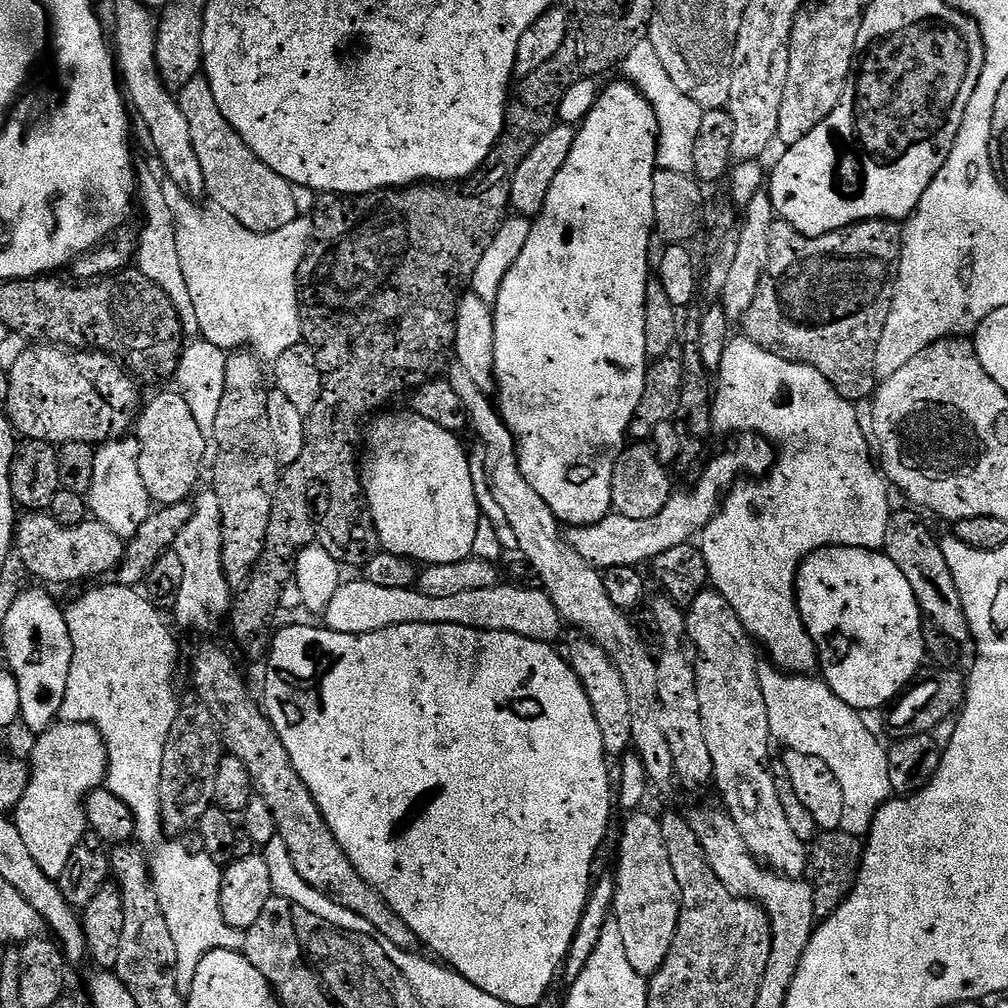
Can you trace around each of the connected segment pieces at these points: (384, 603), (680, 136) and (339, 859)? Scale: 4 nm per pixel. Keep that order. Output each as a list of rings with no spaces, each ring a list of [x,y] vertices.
[[[357,578],[349,584],[348,581],[341,583],[334,598],[330,598],[330,606],[322,614],[322,620],[330,631],[342,634],[366,634],[403,624],[453,624],[481,632],[509,632],[545,642],[556,642],[562,629],[560,612],[547,592],[536,586],[511,588],[507,582],[451,598],[426,598],[426,594],[415,587],[386,590],[386,586],[374,586],[374,582]]]
[[[651,40],[638,42],[634,50],[625,58],[622,65],[627,83],[633,84],[650,102],[658,122],[658,136],[656,138],[656,166],[659,171],[673,172],[687,176],[694,173],[694,142],[698,138],[698,126],[702,126],[705,109],[698,106],[678,86],[674,86],[670,74],[666,74],[662,62],[658,58],[658,50],[654,50]]]
[[[200,644],[192,652],[192,684],[196,687],[199,703],[206,705],[220,731],[220,743],[227,755],[238,758],[250,773],[250,782],[255,795],[266,802],[270,814],[274,814],[276,835],[286,844],[287,853],[303,882],[320,891],[338,906],[345,907],[370,922],[378,937],[386,938],[394,946],[407,952],[416,952],[418,941],[414,930],[406,926],[391,906],[384,901],[375,888],[369,886],[358,874],[350,858],[338,846],[326,818],[320,813],[306,782],[294,770],[282,738],[268,721],[261,705],[248,693],[236,664],[216,644]]]

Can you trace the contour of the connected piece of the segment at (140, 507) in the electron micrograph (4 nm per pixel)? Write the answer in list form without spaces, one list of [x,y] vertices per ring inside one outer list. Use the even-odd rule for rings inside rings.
[[[135,438],[110,440],[107,444],[99,445],[94,458],[94,482],[86,497],[91,515],[110,530],[114,530],[114,534],[118,534],[120,539],[125,542],[131,540],[134,534],[138,534],[138,526],[142,526],[142,522],[146,522],[148,513],[154,508],[154,501],[148,497],[146,486],[142,483],[142,474],[138,470],[139,457],[140,441]]]

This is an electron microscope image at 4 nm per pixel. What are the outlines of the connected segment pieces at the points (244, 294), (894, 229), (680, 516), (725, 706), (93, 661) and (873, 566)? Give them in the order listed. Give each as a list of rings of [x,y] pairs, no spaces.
[[[171,182],[164,184],[164,190],[167,205],[174,214],[179,261],[195,313],[198,314],[200,336],[225,350],[240,350],[247,346],[264,362],[277,360],[285,350],[290,350],[290,346],[301,343],[296,275],[304,255],[308,253],[308,241],[312,238],[311,223],[307,219],[297,218],[273,232],[251,232],[221,208],[196,208],[197,201],[185,196]]]
[[[777,219],[773,223],[772,229],[768,231],[768,261],[764,277],[758,286],[758,294],[754,298],[754,302],[750,302],[750,310],[746,310],[746,314],[742,317],[743,335],[758,346],[762,346],[762,350],[766,350],[778,358],[789,360],[795,364],[805,364],[818,370],[818,374],[822,374],[822,378],[826,378],[826,382],[830,382],[830,386],[834,386],[834,390],[838,390],[838,394],[842,394],[842,398],[855,402],[871,397],[878,387],[874,358],[878,354],[878,342],[882,342],[882,330],[886,326],[886,318],[890,318],[890,310],[896,293],[896,279],[900,273],[901,254],[902,228],[899,223],[890,220],[863,220],[860,224],[851,224],[849,228],[834,230],[830,234],[803,236],[801,232],[794,230],[794,226]]]
[[[740,434],[733,440],[736,441],[725,452],[718,453],[712,461],[709,459],[703,465],[705,468],[700,481],[689,492],[673,491],[666,506],[662,506],[662,510],[658,510],[654,518],[626,518],[609,514],[603,516],[596,524],[573,527],[566,536],[569,546],[593,568],[605,570],[610,567],[636,568],[643,566],[642,564],[647,565],[658,554],[674,550],[674,546],[689,543],[697,534],[703,533],[704,527],[720,511],[725,495],[732,491],[741,477],[767,477],[776,464],[778,453],[764,436]]]
[[[714,590],[699,592],[694,602],[686,609],[688,617],[688,639],[696,652],[696,685],[698,686],[698,707],[702,710],[702,734],[706,734],[706,746],[710,749],[714,788],[724,799],[723,811],[738,826],[738,834],[748,848],[748,853],[761,865],[782,876],[800,878],[809,871],[810,852],[805,841],[794,834],[782,802],[778,798],[773,765],[768,765],[768,744],[773,743],[770,718],[766,714],[766,698],[762,698],[760,670],[756,660],[757,645],[744,629],[738,614]]]
[[[109,582],[105,588],[92,588],[85,596],[80,596],[69,608],[66,608],[68,634],[72,639],[72,661],[68,675],[68,689],[64,699],[63,711],[66,713],[67,723],[93,724],[102,734],[104,745],[108,751],[108,774],[106,787],[108,791],[120,798],[130,810],[136,823],[136,836],[161,835],[160,826],[160,783],[162,782],[162,754],[166,750],[166,738],[170,734],[170,726],[174,726],[176,713],[180,711],[181,701],[176,701],[176,640],[170,629],[164,625],[161,609],[155,608],[147,595],[141,594],[136,588],[124,588],[121,584]]]
[[[838,546],[837,548],[819,548],[818,551],[810,553],[796,570],[796,605],[800,611],[802,622],[816,647],[818,668],[821,673],[824,671],[822,673],[824,683],[827,684],[831,692],[838,694],[838,698],[842,698],[842,702],[846,702],[861,714],[868,714],[871,708],[882,707],[881,709],[883,709],[885,706],[891,705],[899,697],[900,693],[916,679],[922,668],[920,663],[925,663],[926,653],[924,651],[922,613],[918,602],[914,598],[914,590],[910,590],[910,582],[906,582],[902,570],[898,570],[898,566],[894,566],[894,562],[890,562],[890,558],[884,555],[883,551],[871,548]]]

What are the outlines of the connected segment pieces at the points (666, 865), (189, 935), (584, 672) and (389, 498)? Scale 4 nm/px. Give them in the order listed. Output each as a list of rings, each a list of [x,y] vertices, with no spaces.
[[[636,810],[627,818],[620,828],[620,845],[616,848],[616,893],[614,894],[611,915],[618,922],[618,930],[622,930],[622,946],[626,946],[626,958],[634,970],[645,978],[651,978],[666,962],[666,954],[670,954],[670,942],[674,942],[674,934],[678,930],[680,917],[680,887],[678,878],[674,878],[674,870],[670,866],[670,854],[666,850],[666,842],[662,842],[660,821],[654,815]]]
[[[168,842],[150,856],[152,887],[162,906],[166,926],[170,926],[170,935],[174,938],[174,950],[178,950],[178,990],[187,994],[192,988],[198,962],[214,950],[239,952],[244,946],[244,932],[232,928],[222,918],[220,909],[221,865],[215,864],[203,851],[191,852],[183,848],[180,842]]]
[[[577,635],[577,640],[568,644],[566,659],[574,674],[582,682],[586,690],[586,698],[590,698],[590,710],[594,710],[594,722],[598,722],[598,730],[602,734],[604,754],[609,758],[621,758],[632,748],[634,721],[630,718],[630,694],[626,694],[626,682],[622,682],[622,674],[618,674],[618,666],[587,636]]]
[[[377,415],[371,421],[372,429],[363,437],[362,483],[368,497],[368,511],[376,523],[383,551],[407,556],[424,566],[462,562],[472,556],[474,537],[482,519],[470,478],[468,452],[460,445],[457,433],[442,430],[442,426],[434,426],[434,422],[426,422],[421,416],[407,415]]]

